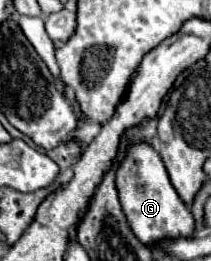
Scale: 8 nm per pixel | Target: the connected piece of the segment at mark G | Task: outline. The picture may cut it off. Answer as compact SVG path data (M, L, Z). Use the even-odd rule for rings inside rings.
M131 145L129 155L117 169L117 189L121 207L127 215L127 221L135 233L135 237L147 245L151 239L189 239L195 231L195 221L187 205L181 201L177 191L173 189L167 169L159 157L159 153L147 145Z

